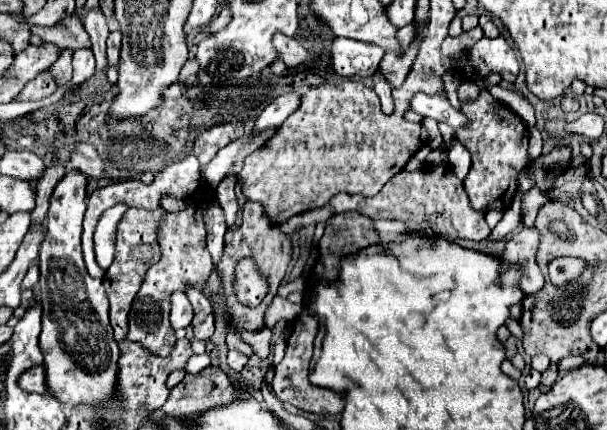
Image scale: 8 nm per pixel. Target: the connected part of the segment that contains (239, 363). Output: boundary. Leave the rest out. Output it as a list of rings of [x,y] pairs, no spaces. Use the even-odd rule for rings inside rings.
[[[229,352],[227,354],[227,364],[229,364],[229,368],[233,368],[233,370],[243,370],[245,366],[247,366],[247,362],[249,362],[249,356],[245,356],[245,354],[241,354],[241,352]]]

